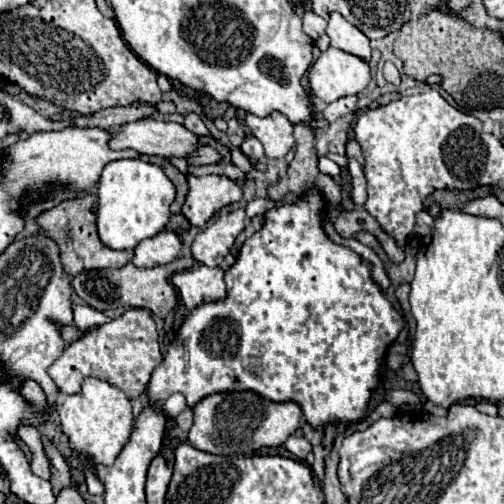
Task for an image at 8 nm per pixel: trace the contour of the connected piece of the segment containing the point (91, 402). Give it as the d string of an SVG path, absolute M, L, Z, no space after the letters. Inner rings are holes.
M86 377L82 381L82 391L68 395L64 405L58 409L58 415L70 447L82 455L90 455L92 461L102 465L112 465L116 461L134 427L132 403L124 391L96 377Z

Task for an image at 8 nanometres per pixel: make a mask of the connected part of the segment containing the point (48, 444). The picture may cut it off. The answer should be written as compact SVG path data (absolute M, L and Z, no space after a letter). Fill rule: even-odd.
M42 435L42 445L44 445L44 453L46 453L48 461L50 461L50 469L52 469L50 485L52 485L54 495L58 495L60 489L75 485L73 481L70 481L70 467L64 461L62 453L58 451L58 447L56 447L56 443L52 439L48 439L48 437Z

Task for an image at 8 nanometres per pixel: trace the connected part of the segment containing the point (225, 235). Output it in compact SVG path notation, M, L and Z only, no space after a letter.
M226 207L218 213L216 221L200 231L192 245L192 257L208 267L216 267L232 247L236 235L246 227L246 213L242 207Z

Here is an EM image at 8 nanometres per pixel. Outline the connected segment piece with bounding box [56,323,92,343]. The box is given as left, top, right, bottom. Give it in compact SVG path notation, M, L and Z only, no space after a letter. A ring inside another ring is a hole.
M74 323L72 325L56 325L60 329L60 337L66 341L66 343L74 343L78 339L82 339L84 335L88 335L92 329L78 329Z

